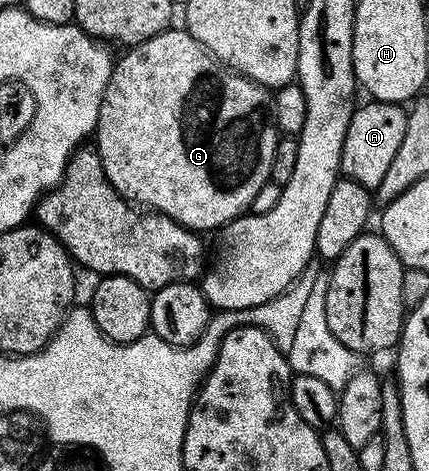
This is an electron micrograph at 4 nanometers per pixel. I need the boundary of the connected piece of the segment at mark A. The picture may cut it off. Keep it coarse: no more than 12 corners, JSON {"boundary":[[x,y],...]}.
{"boundary":[[405,106],[355,110],[340,171],[374,191],[406,135]]}

